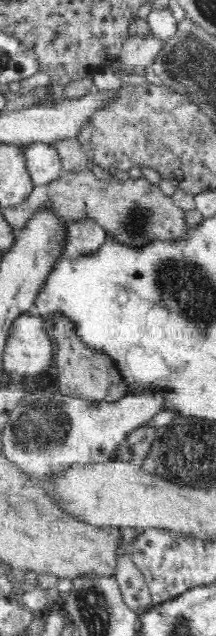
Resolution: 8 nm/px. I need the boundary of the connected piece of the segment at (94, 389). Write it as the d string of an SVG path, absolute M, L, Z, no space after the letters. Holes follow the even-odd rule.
M61 310L53 311L49 314L52 320L53 342L57 346L57 356L55 356L55 366L59 371L59 388L61 393L68 395L71 398L89 399L91 402L107 400L119 400L125 396L127 381L123 374L118 370L116 363L110 355L103 350L96 350L89 347L83 339L80 338L77 332L77 323ZM115 385L115 392L108 392Z

